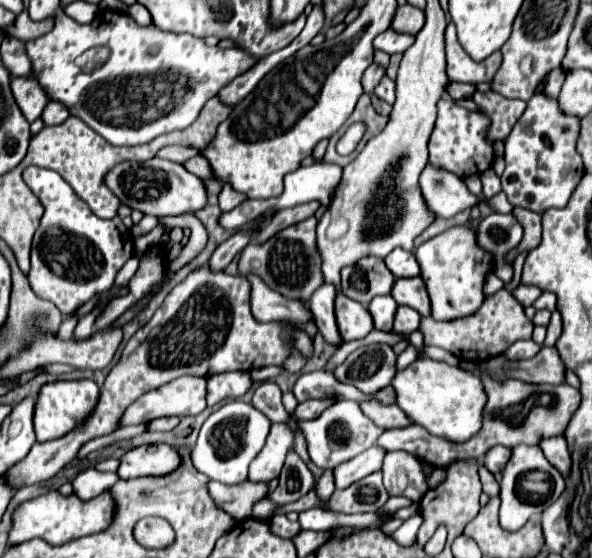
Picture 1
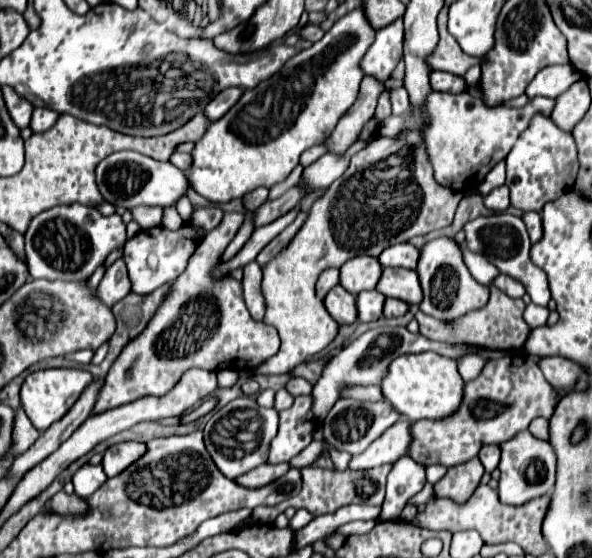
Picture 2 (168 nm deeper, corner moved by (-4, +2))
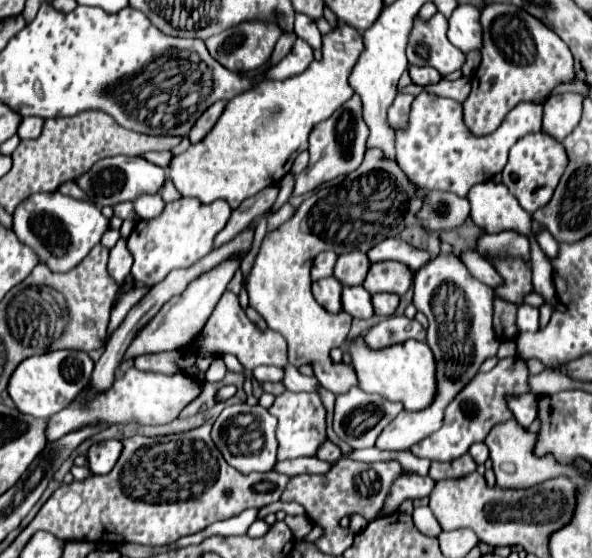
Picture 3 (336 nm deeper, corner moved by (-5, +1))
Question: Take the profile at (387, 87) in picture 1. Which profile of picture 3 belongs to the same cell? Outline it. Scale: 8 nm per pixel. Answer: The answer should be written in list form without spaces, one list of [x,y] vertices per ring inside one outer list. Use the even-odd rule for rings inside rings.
[[[397,95],[393,105],[389,107],[389,123],[393,127],[403,127],[409,117],[409,107],[411,107],[413,95]]]

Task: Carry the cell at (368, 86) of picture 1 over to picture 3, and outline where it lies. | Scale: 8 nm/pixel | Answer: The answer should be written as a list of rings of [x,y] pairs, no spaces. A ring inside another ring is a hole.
[[[353,95],[345,105],[341,105],[327,121],[319,123],[311,135],[309,135],[309,165],[303,173],[295,177],[295,187],[293,187],[293,197],[299,197],[303,193],[309,193],[317,189],[321,183],[331,181],[339,175],[345,175],[353,169],[357,169],[363,161],[365,149],[367,149],[367,123],[363,121],[363,109],[359,103],[359,95]]]

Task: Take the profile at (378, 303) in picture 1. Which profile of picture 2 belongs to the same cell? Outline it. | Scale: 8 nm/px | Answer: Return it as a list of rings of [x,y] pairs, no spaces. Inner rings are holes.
[[[366,290],[356,296],[356,310],[358,310],[358,322],[374,322],[382,316],[382,302],[386,298],[378,294],[376,290]]]

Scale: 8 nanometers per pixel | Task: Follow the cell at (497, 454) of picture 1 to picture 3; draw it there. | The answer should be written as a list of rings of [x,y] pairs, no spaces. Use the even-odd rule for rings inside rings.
[[[477,443],[469,449],[471,457],[477,461],[477,465],[483,465],[487,459],[489,459],[489,451],[487,451],[487,445],[485,443]]]

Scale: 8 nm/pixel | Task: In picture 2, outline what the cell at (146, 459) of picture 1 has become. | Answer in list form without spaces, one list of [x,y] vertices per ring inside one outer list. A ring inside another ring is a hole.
[[[120,442],[108,446],[102,456],[104,474],[108,478],[120,474],[122,470],[126,470],[126,466],[130,466],[130,462],[138,460],[138,454],[142,454],[142,450],[144,450],[142,442]]]

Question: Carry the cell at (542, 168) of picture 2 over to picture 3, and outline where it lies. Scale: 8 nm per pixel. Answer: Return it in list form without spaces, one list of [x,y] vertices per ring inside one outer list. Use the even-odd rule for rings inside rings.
[[[537,131],[537,133],[525,135],[523,139],[519,139],[519,143],[511,147],[509,161],[503,169],[503,183],[517,197],[519,205],[525,211],[535,213],[539,207],[551,201],[551,195],[559,185],[559,179],[565,167],[567,167],[567,153],[563,151],[563,145],[555,137],[547,135],[545,131]]]

